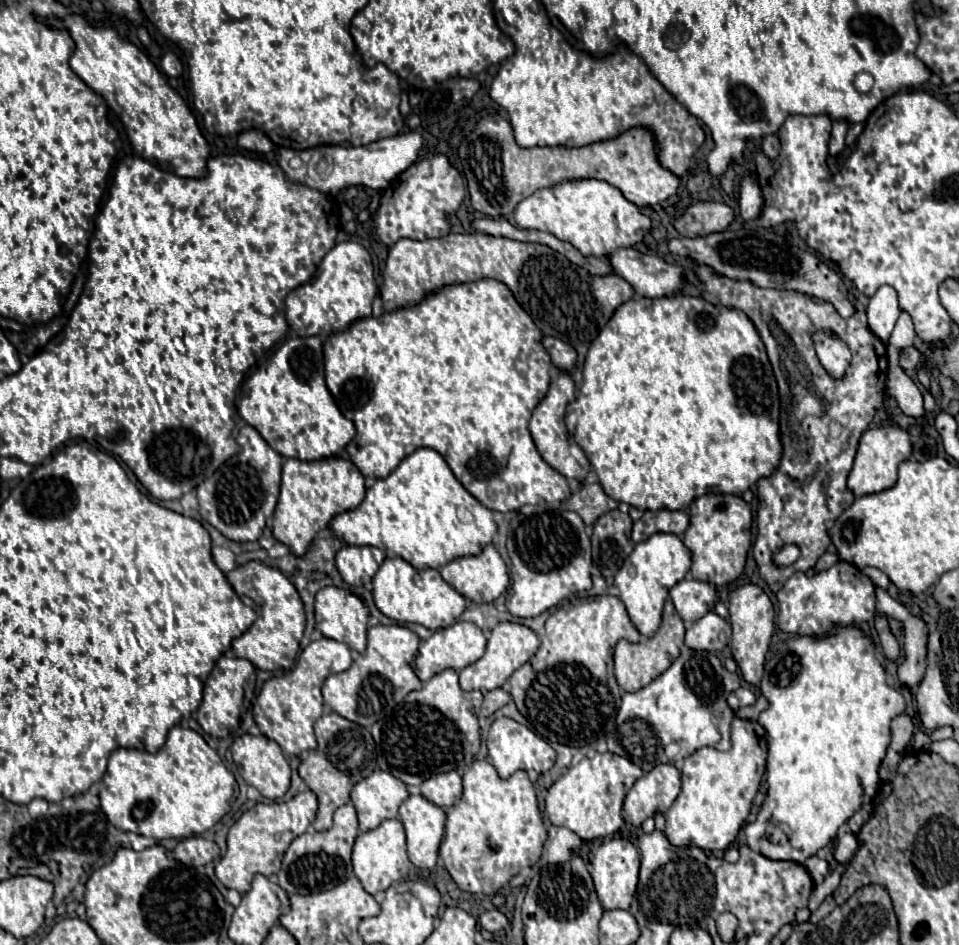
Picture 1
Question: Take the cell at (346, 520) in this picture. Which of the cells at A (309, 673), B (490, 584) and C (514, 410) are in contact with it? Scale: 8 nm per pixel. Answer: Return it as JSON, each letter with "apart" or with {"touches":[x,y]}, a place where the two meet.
{"A":"apart","B":{"touches":[466,555]},"C":{"touches":[449,469]}}

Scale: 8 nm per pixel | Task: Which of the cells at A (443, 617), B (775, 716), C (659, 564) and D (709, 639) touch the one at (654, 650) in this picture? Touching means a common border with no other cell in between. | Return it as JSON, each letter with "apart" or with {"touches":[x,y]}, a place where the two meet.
{"A":"apart","B":"apart","C":{"touches":[660,621]},"D":{"touches":[684,635]}}

